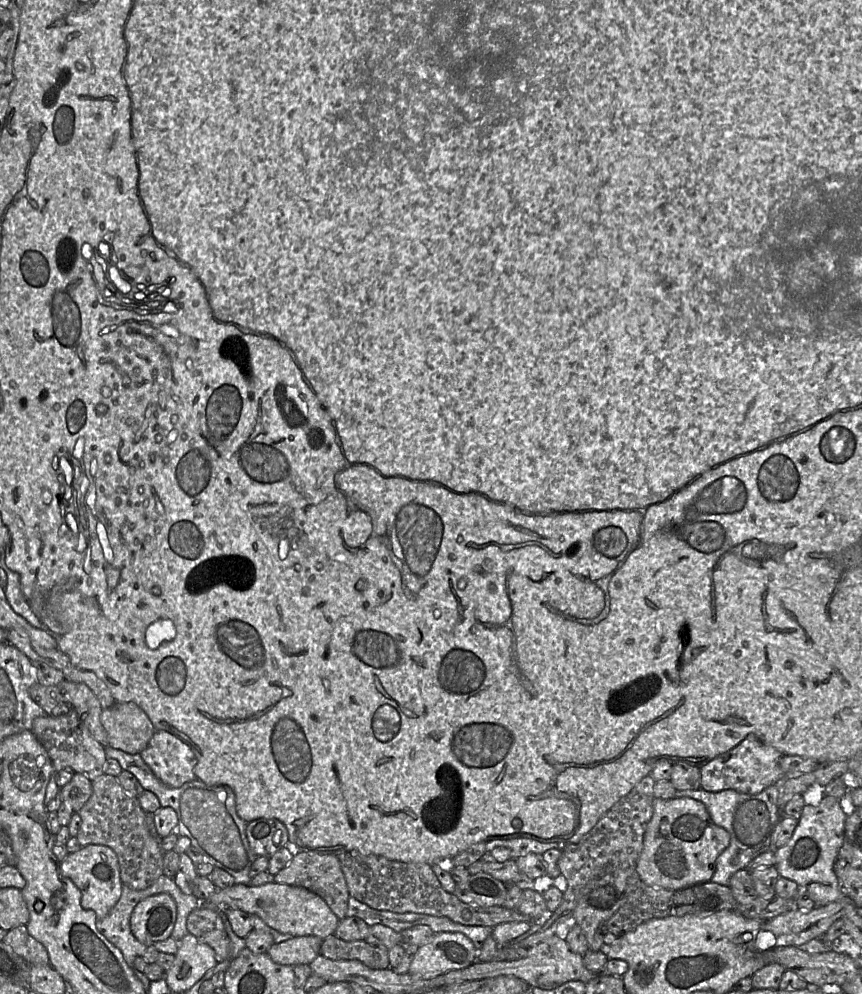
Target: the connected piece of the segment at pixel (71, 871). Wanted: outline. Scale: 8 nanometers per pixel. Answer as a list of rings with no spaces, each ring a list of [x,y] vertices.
[[[87,845],[69,853],[59,863],[61,873],[69,878],[81,892],[81,906],[93,910],[97,919],[105,917],[121,897],[123,883],[116,853],[108,846]]]

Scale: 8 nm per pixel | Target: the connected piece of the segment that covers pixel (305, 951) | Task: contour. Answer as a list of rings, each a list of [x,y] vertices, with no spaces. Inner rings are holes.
[[[296,936],[274,943],[266,953],[278,964],[310,964],[320,954],[322,942],[323,939],[317,936]]]

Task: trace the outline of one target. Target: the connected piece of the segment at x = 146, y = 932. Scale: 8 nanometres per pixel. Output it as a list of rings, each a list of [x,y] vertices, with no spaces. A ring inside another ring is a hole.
[[[167,893],[154,894],[139,902],[130,918],[133,935],[144,945],[171,937],[177,917],[174,899]]]

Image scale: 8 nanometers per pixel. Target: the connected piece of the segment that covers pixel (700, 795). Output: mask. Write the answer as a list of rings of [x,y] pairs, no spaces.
[[[774,784],[757,794],[741,793],[732,789],[709,792],[697,790],[676,790],[676,797],[690,797],[703,802],[715,824],[730,834],[729,846],[719,855],[712,882],[729,886],[731,877],[739,870],[746,869],[752,860],[764,852],[776,849],[773,843],[774,831],[782,818],[778,806],[779,786]]]

